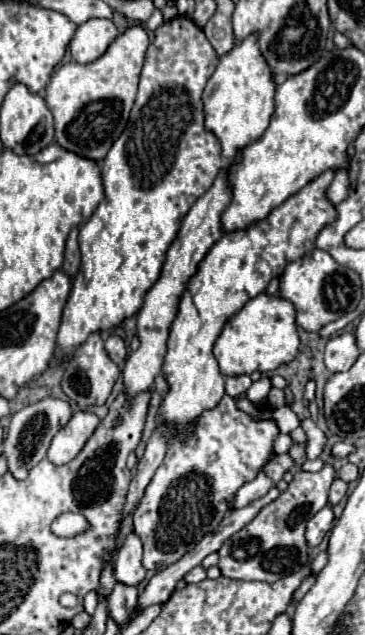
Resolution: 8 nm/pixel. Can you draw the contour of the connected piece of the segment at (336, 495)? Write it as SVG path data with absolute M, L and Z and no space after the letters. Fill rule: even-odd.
M336 478L336 480L332 482L332 488L330 488L330 504L332 504L332 506L338 504L338 502L346 496L346 490L348 490L348 484L346 484L344 480Z

